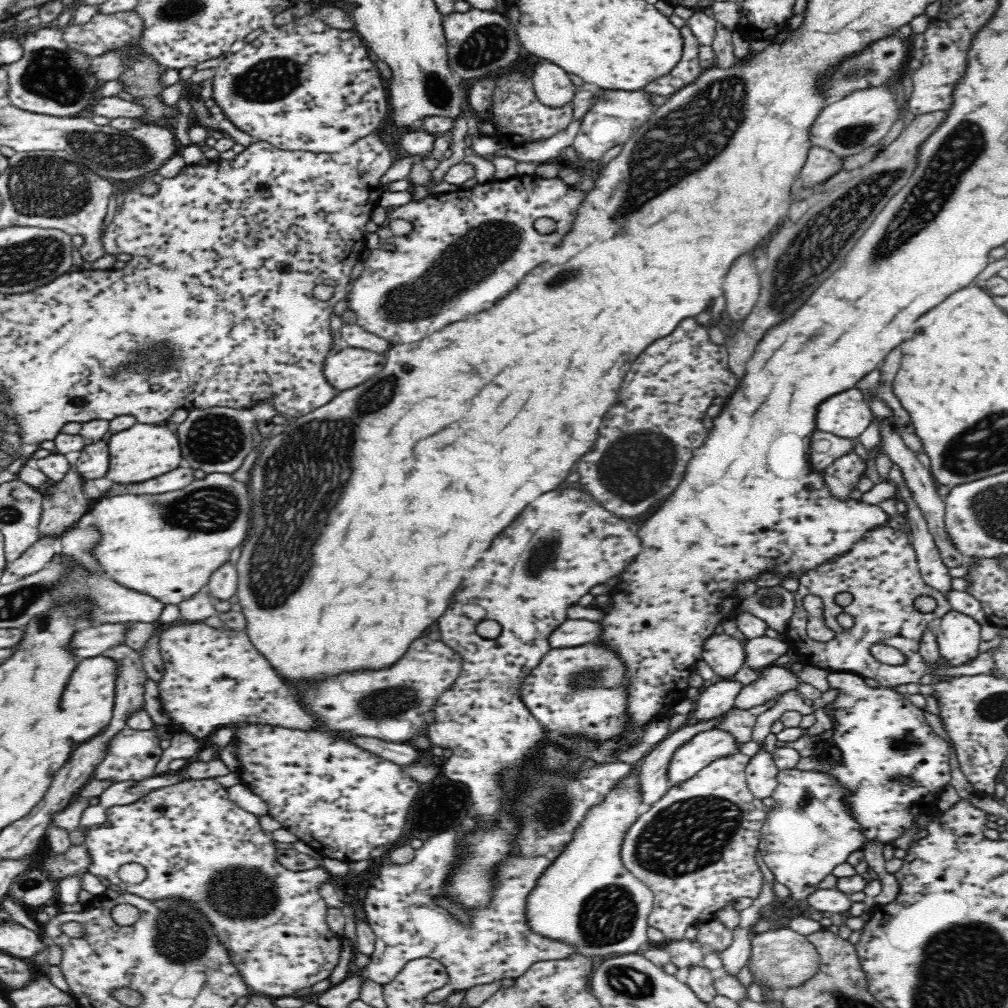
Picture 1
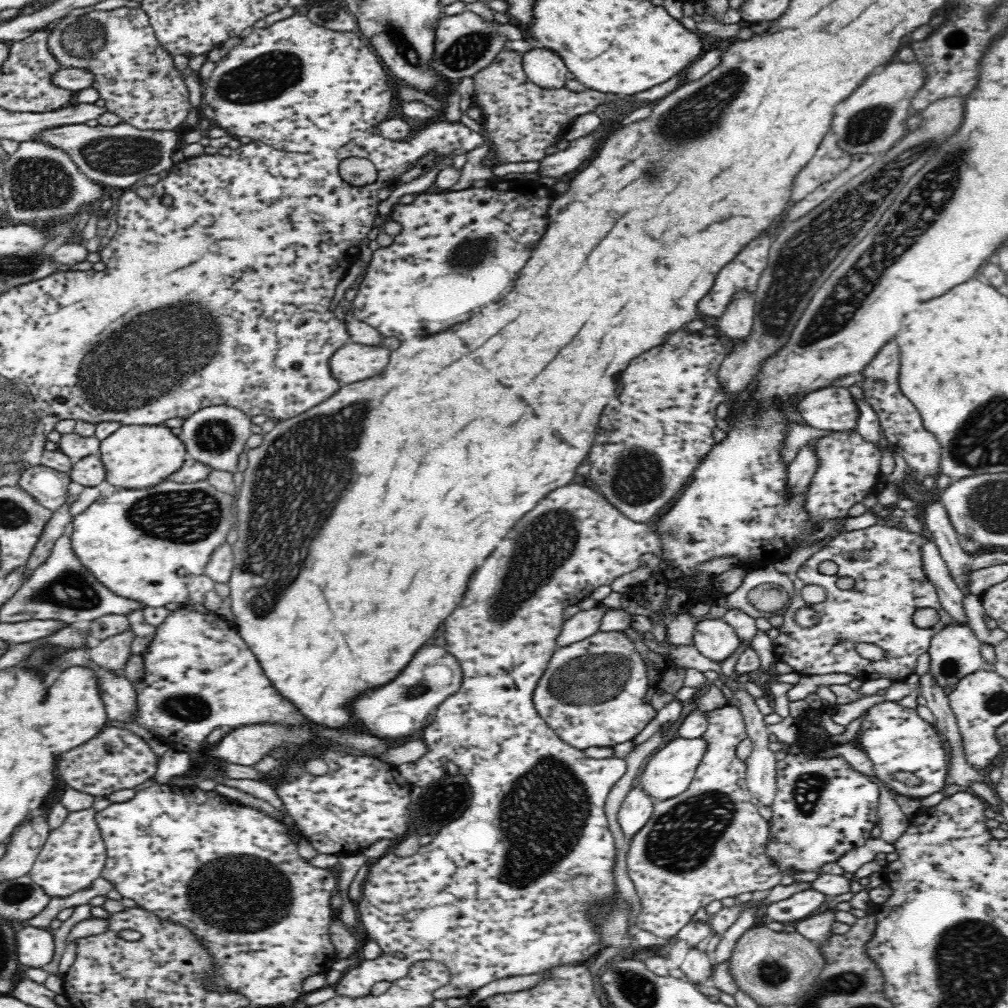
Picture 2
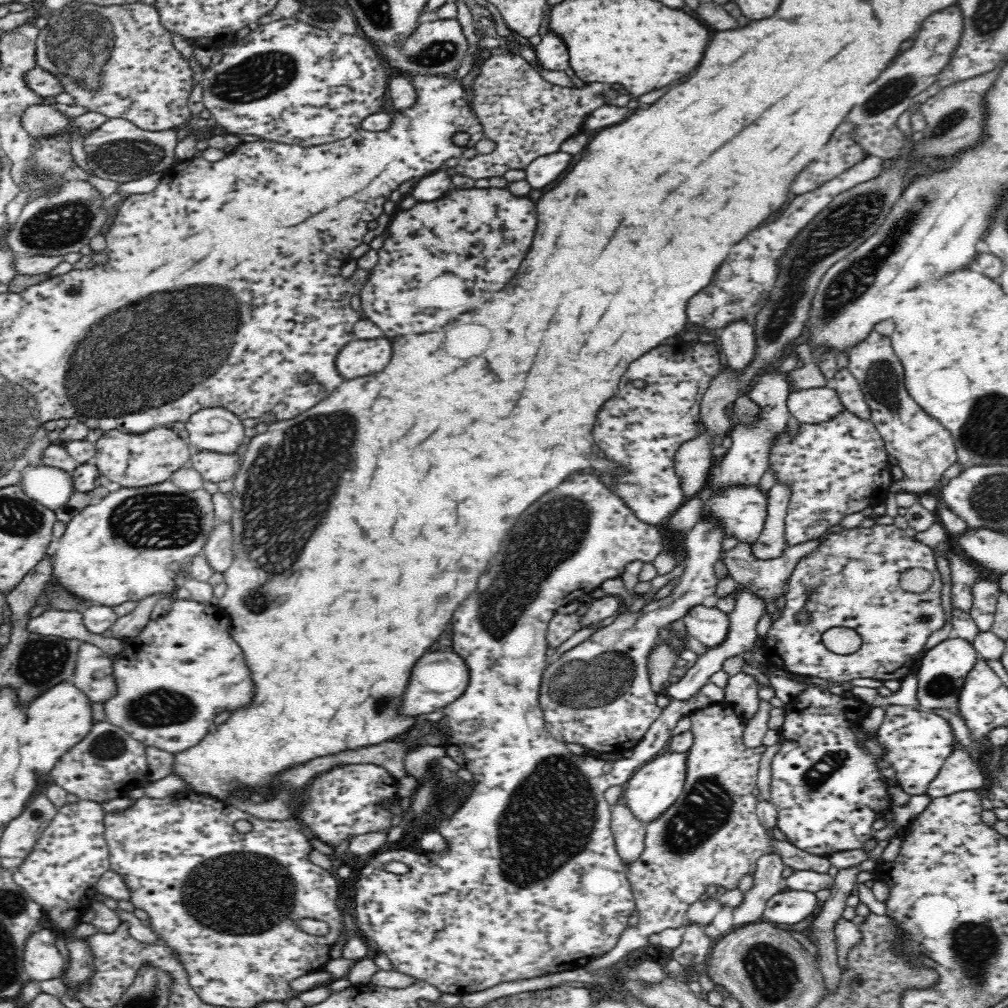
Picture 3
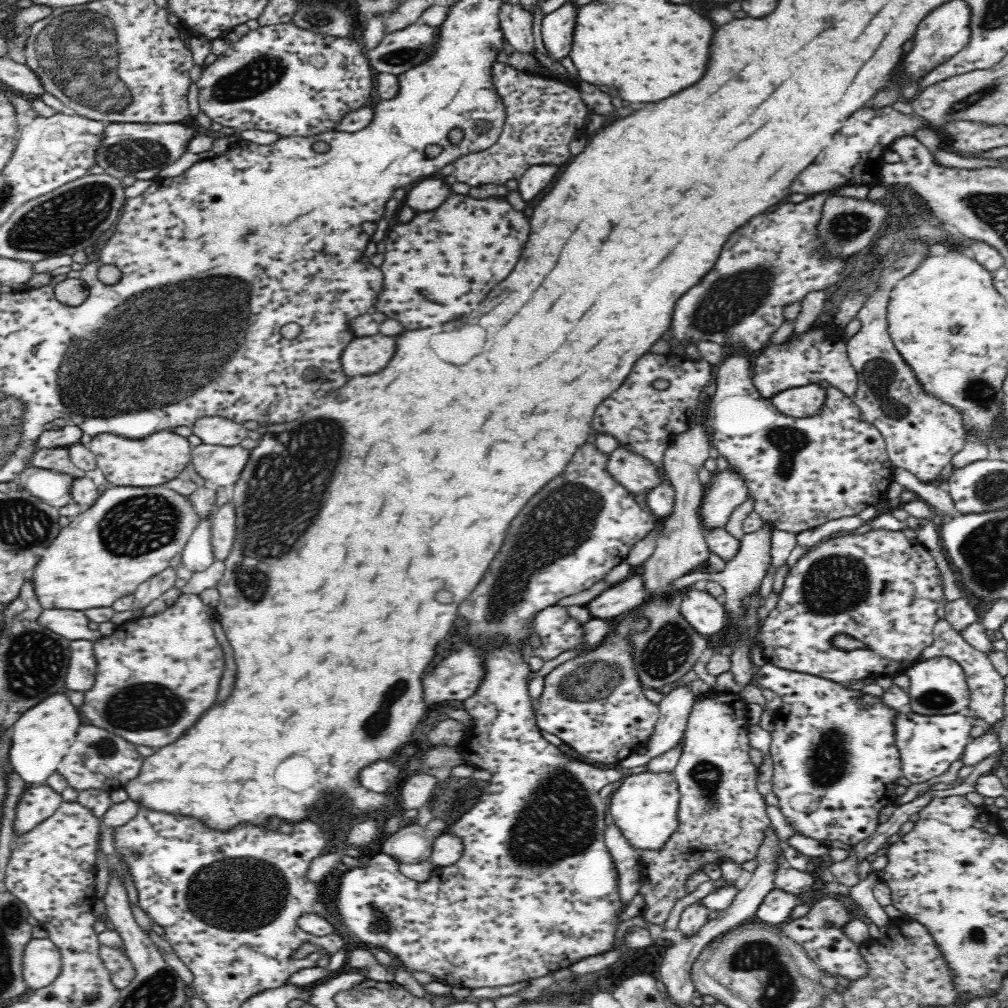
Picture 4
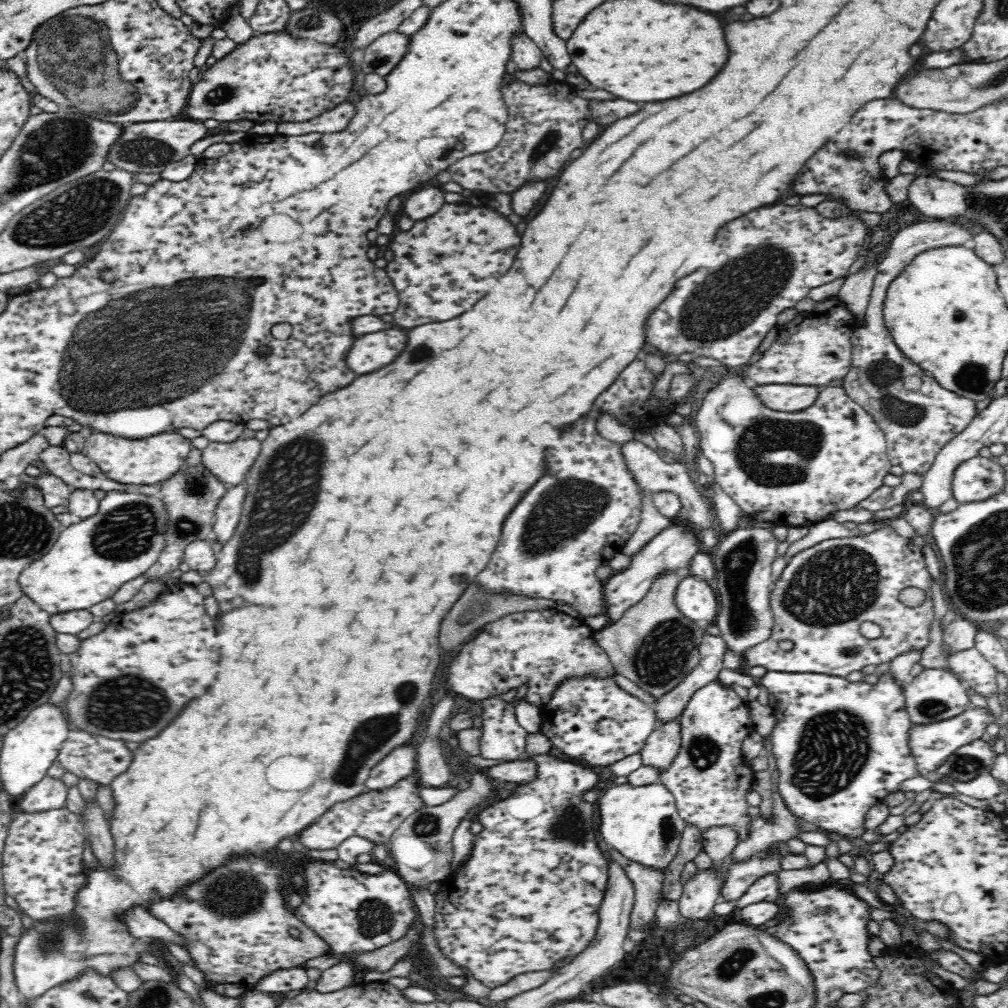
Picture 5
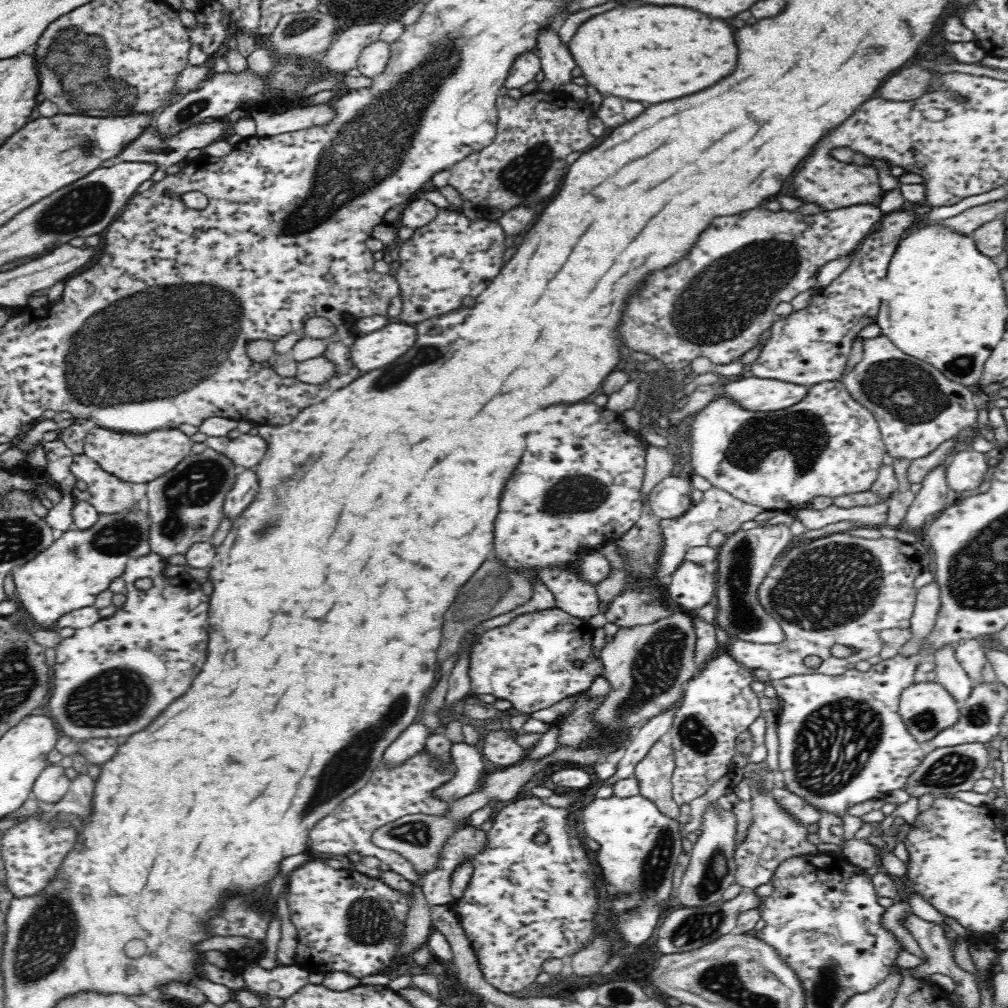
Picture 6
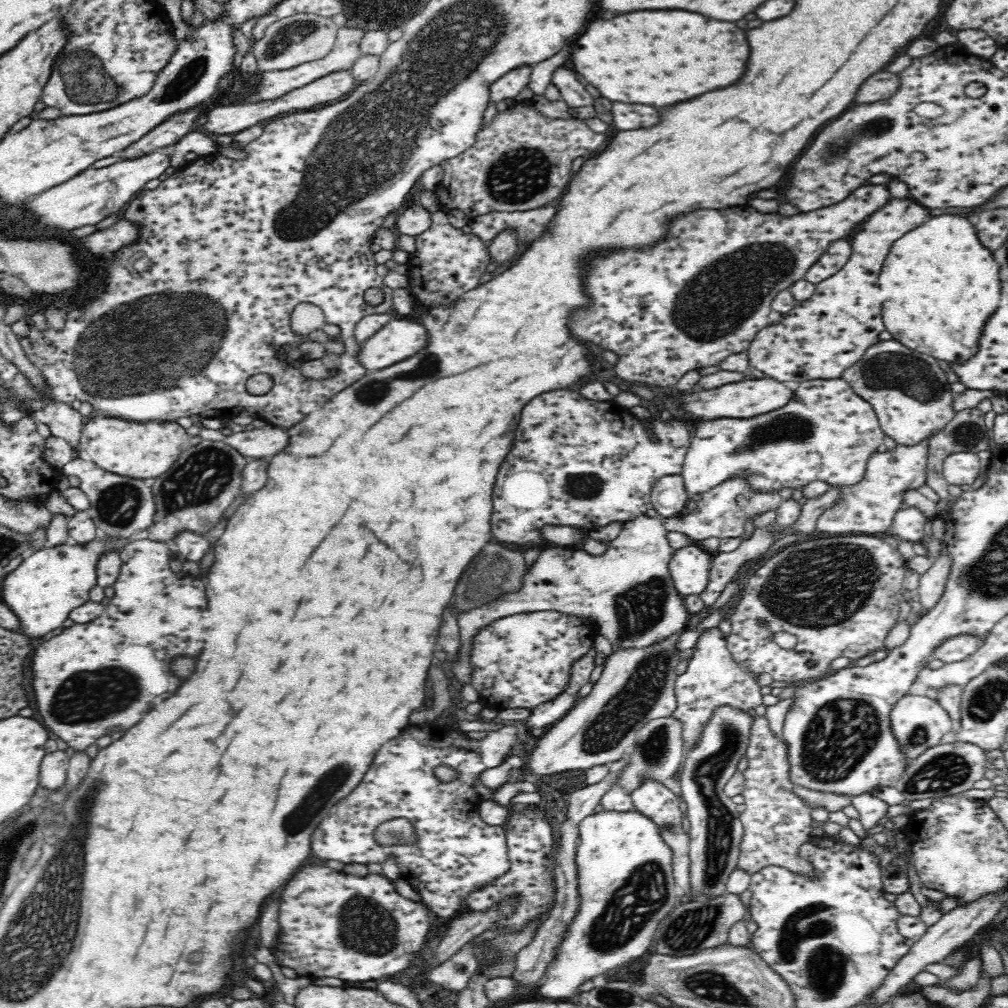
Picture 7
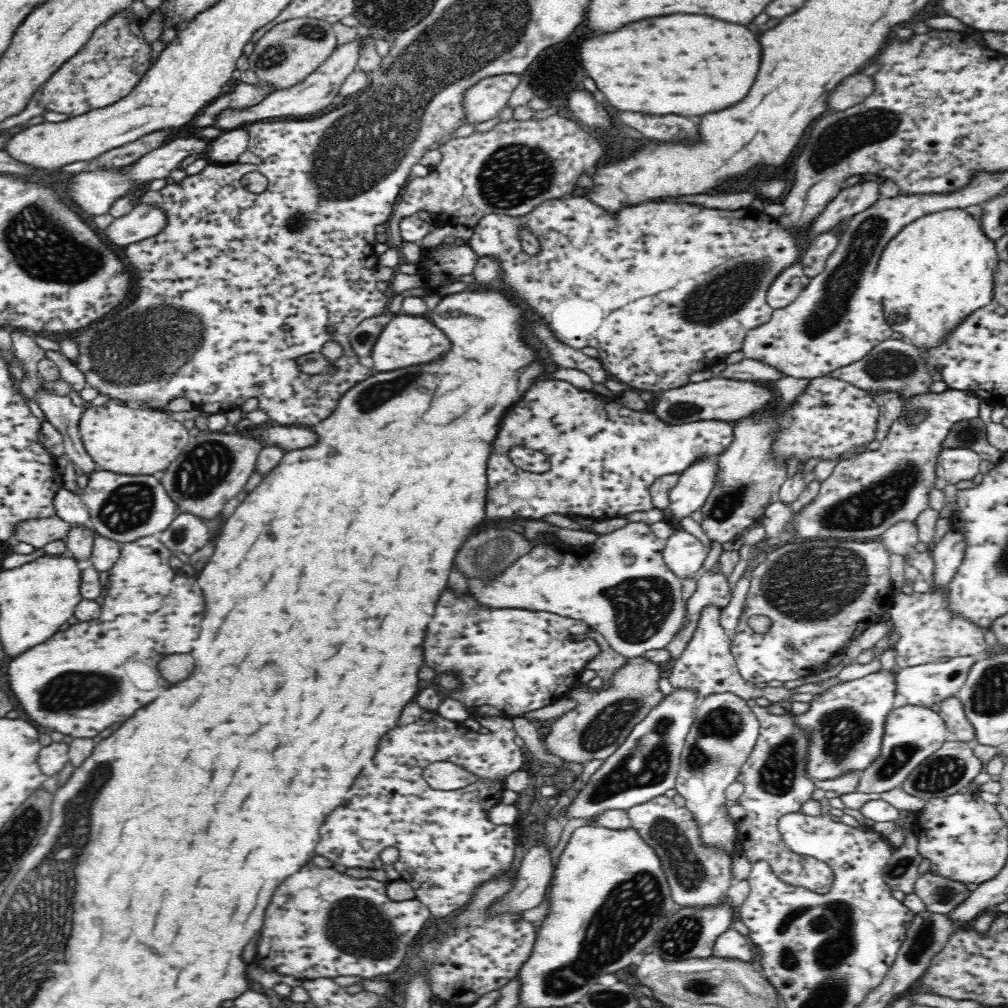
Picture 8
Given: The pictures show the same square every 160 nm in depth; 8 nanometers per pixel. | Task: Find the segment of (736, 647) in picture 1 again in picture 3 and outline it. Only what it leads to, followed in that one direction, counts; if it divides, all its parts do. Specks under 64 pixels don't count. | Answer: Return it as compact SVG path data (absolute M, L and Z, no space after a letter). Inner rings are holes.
M696 605L683 618L687 634L700 641L707 650L720 648L728 638L729 616L718 607Z

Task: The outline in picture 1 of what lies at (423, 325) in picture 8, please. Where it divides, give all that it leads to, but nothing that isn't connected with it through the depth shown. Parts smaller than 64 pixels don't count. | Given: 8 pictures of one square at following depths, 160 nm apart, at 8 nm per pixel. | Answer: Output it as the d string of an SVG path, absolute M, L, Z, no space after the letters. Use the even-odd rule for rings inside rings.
M346 347L325 357L323 373L328 383L340 392L370 380L382 368L384 368L384 354Z

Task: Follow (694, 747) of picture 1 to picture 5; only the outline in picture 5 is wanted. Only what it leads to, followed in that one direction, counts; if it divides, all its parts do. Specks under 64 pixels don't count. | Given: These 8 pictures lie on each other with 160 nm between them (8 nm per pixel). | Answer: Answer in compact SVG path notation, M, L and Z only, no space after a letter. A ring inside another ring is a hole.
M615 784L604 790L604 795L599 798L599 808L600 834L622 856L663 871L678 854L678 845L686 823L678 812L676 797L664 784Z

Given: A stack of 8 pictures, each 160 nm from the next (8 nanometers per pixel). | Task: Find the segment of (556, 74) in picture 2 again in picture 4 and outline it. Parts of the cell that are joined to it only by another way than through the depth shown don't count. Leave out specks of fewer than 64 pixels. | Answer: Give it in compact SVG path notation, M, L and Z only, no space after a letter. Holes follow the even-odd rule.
M564 4L541 20L541 35L546 54L555 62L569 56L574 32L574 5Z

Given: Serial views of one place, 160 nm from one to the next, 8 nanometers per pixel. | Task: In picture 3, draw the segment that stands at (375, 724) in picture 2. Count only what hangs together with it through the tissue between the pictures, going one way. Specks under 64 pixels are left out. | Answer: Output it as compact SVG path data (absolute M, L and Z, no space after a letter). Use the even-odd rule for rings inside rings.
M426 652L418 662L416 668L412 670L410 676L410 684L408 690L404 694L402 706L400 710L396 710L396 715L400 715L402 719L412 717L417 718L420 714L428 714L429 712L438 711L447 704L454 702L460 698L469 684L469 671L462 657L451 652Z

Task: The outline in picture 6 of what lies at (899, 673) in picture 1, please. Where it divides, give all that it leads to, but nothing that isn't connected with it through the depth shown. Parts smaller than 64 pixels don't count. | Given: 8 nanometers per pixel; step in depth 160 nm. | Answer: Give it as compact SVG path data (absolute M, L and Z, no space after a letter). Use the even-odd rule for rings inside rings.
M834 533L819 539L814 539L805 546L791 545L779 558L768 576L759 584L758 596L763 609L779 623L784 632L783 642L777 644L744 642L734 640L729 646L728 654L742 667L754 670L762 668L770 672L771 680L779 680L793 675L826 674L840 676L861 661L878 657L885 642L878 633L881 630L907 630L911 628L916 595L919 588L914 586L916 578L923 572L920 552L912 544L907 544L897 538L861 538ZM834 644L843 644L860 649L860 654L840 660L834 658L830 649ZM817 656L822 659L820 666L808 667L805 659Z

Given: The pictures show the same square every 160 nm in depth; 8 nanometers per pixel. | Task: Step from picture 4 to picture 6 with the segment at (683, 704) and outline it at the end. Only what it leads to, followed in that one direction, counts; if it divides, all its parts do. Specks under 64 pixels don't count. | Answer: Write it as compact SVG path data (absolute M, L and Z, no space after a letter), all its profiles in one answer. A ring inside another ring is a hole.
M657 740L646 757L636 764L635 775L640 783L640 794L649 798L660 812L677 818L680 807L672 797L672 773L676 767L676 753L672 746Z

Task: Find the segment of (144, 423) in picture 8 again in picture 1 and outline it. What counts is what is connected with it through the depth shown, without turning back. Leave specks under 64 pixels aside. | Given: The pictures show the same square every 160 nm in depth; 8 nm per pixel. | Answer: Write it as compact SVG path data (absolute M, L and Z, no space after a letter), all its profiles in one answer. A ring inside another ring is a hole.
M136 423L128 430L121 430L113 434L109 439L110 468L107 478L116 484L132 484L132 482L144 482L156 476L162 476L170 470L180 467L182 455L177 433L168 429L165 424L142 424Z

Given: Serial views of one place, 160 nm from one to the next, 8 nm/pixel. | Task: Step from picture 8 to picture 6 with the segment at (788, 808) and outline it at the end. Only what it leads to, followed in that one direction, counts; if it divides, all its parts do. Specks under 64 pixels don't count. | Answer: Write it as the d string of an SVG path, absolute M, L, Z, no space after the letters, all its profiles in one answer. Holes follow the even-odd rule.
M751 785L751 788L752 825L748 828L744 841L736 847L733 856L736 863L735 882L744 890L755 890L761 884L771 882L775 870L789 858L819 854L816 845L806 839L806 826L792 819L792 816L772 799L771 794L760 793L754 785Z

